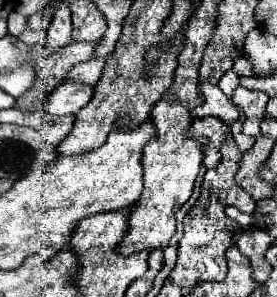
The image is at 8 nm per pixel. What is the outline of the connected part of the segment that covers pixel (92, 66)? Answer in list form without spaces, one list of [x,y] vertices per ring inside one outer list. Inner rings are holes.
[[[110,55],[106,57],[98,57],[98,59],[90,59],[86,63],[78,63],[68,71],[68,79],[72,81],[80,81],[86,85],[96,85],[100,79],[100,73],[104,69],[104,61],[108,61]]]

